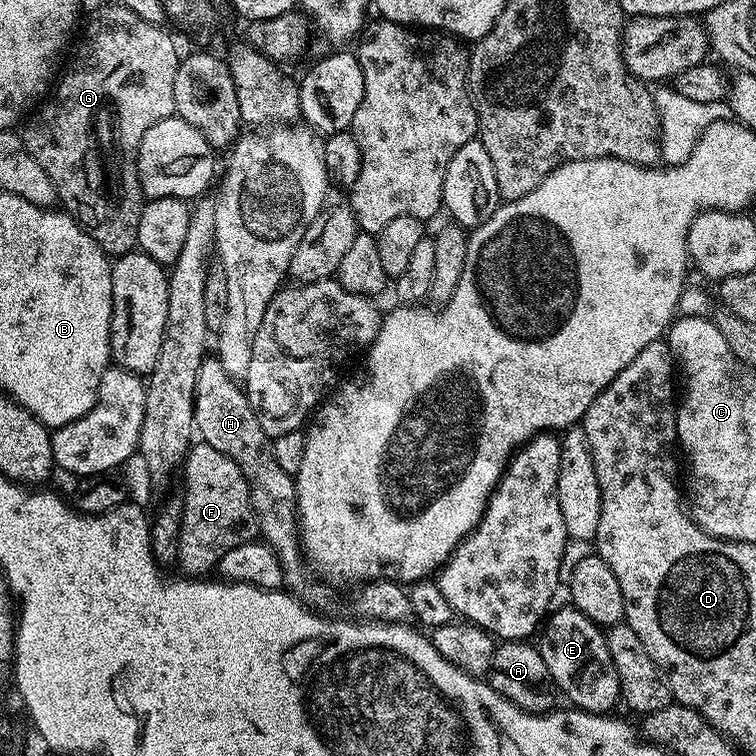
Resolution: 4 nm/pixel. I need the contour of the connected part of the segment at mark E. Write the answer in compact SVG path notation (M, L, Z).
M571 606L558 608L547 617L539 633L540 640L538 639L542 662L546 662L550 670L553 685L559 691L560 688L564 691L564 696L568 699L565 701L569 705L584 712L611 713L615 709L612 707L620 700L620 679L612 664L607 635L602 631L601 625L586 618L586 614L578 609Z

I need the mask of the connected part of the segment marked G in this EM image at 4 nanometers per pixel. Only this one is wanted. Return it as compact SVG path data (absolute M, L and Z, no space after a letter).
M108 2L85 26L84 41L72 65L65 72L63 69L50 99L22 128L26 150L30 150L34 162L50 174L50 182L54 182L56 198L63 211L85 228L100 249L112 258L124 256L137 247L138 218L146 203L136 165L142 134L146 134L154 122L162 122L176 110L174 74L182 56L176 53L176 44L166 29L146 22L146 18L138 18L138 14L126 10L126 6Z

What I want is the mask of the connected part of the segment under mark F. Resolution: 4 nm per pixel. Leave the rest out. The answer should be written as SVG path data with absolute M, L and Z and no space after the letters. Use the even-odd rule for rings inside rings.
M196 442L182 463L184 470L178 568L192 578L211 573L226 550L257 539L256 515L250 503L248 483L238 466L222 450Z

